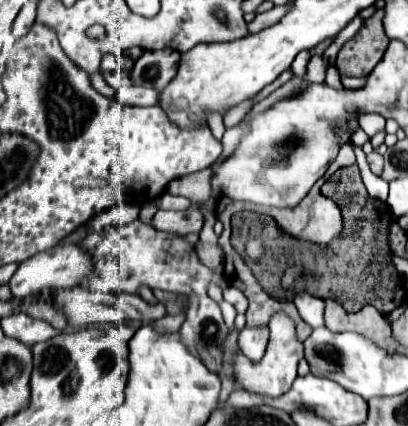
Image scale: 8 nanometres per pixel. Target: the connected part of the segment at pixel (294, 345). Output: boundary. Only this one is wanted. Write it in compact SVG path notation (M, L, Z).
M275 312L271 316L269 330L271 330L269 346L267 346L265 356L259 362L251 362L243 352L235 354L235 358L233 358L233 380L235 380L237 388L243 388L251 394L279 398L281 394L285 394L291 388L293 380L297 378L297 364L303 358L303 342L297 338L295 322L285 312Z

